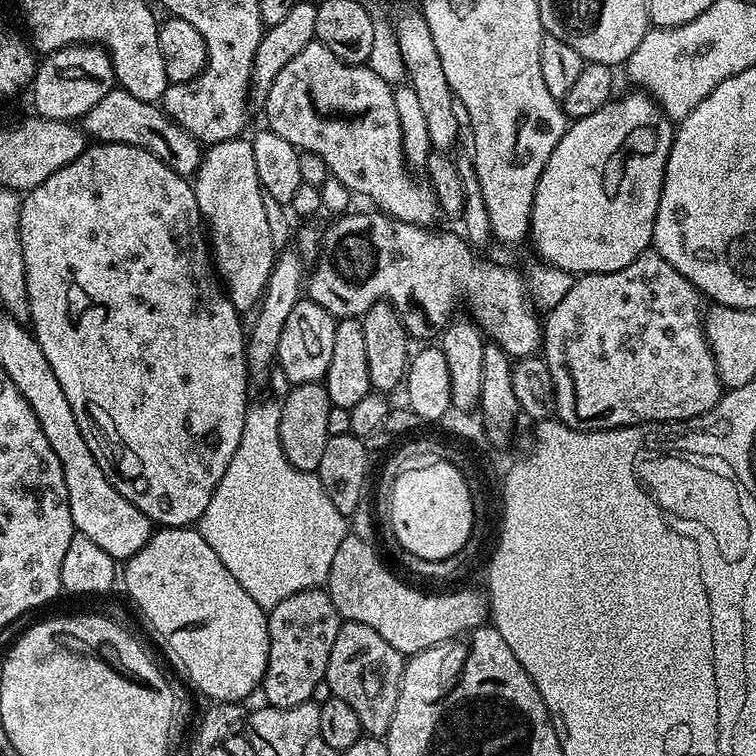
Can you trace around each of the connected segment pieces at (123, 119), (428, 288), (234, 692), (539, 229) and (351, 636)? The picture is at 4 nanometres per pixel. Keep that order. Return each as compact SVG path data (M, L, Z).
M119 86L112 88L110 94L106 94L106 98L102 98L98 106L94 106L94 110L90 110L82 117L82 127L93 141L138 146L154 154L154 158L166 162L170 170L174 170L182 177L195 177L196 170L200 167L200 141L175 124L159 103L142 102L142 98L134 98L134 94Z
M371 210L372 212L352 212L349 216L340 216L332 225L329 226L318 240L318 255L315 257L314 263L311 265L310 275L306 280L306 296L315 302L318 306L322 306L322 310L326 310L333 318L359 318L366 314L366 310L370 310L370 306L374 306L379 300L386 300L394 306L394 310L402 318L402 322L406 326L409 337L413 341L424 340L427 336L435 337L443 332L444 327L448 325L449 320L453 319L456 303L459 300L465 300L472 307L470 312L471 319L480 325L481 329L498 345L502 346L502 350L509 358L523 358L526 356L535 356L542 348L542 320L538 315L537 309L534 307L533 301L530 299L528 286L523 275L520 276L514 269L504 269L502 265L495 264L492 260L480 261L475 256L473 245L464 239L463 235L452 232L436 232L432 228L420 228L416 224L407 224L401 220L394 220L391 216L385 216L379 210Z
M195 527L187 528L165 528L153 531L150 539L146 542L146 546L142 546L142 550L138 550L138 554L134 554L122 568L122 584L124 580L124 588L128 591L127 599L148 619L148 624L154 631L160 635L160 640L164 644L168 644L170 651L176 655L178 663L184 667L183 675L186 677L187 683L193 689L196 688L207 699L212 702L244 702L252 691L259 689L266 674L267 658L270 654L271 638L268 633L268 617L266 610L262 606L258 606L258 602L254 602L254 598L250 598L250 594L246 594L246 590L242 590L242 585L238 582L238 578L234 578L234 574L230 574L230 570L226 570L226 566L222 566L222 558L218 558L218 554L214 554L214 550L210 550L210 542L206 542L206 538L202 538L202 534Z
M632 90L629 96L609 100L602 110L594 110L594 114L586 114L586 118L573 120L568 129L562 134L558 146L554 146L554 154L550 154L550 162L542 170L538 178L538 186L534 190L534 206L532 207L532 226L530 229L531 243L536 243L540 251L539 259L543 263L551 264L553 268L561 268L573 274L587 274L590 272L613 272L630 266L642 253L649 251L654 234L654 222L658 214L658 202L664 185L664 171L666 158L670 154L670 146L674 135L673 121L669 120L660 105L643 90Z
M343 621L331 647L324 679L328 681L332 695L342 698L342 702L347 702L354 714L358 714L361 733L387 737L394 718L394 706L398 706L398 690L405 663L404 653L394 650L382 634L370 630L370 626L362 622Z

